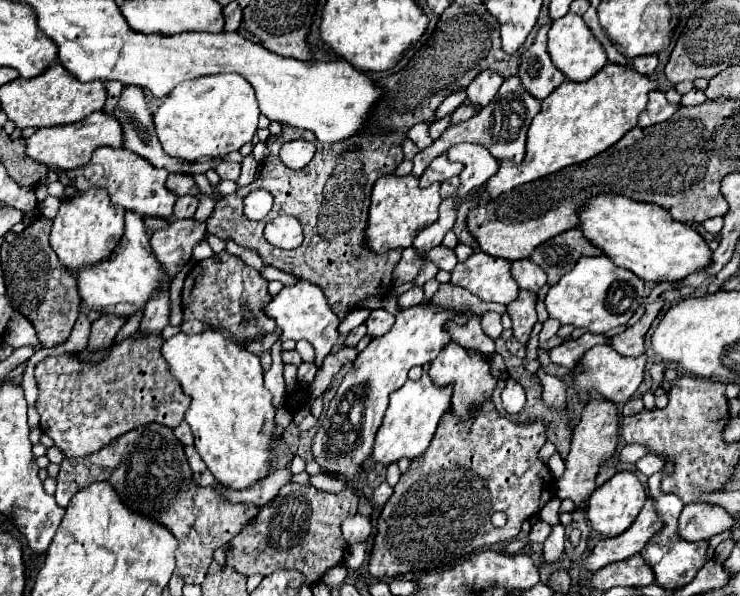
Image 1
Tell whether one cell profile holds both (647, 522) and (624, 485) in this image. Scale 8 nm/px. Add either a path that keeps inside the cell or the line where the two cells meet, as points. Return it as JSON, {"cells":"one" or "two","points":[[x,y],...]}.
{"cells":"two","points":[[599,538],[614,538],[626,532],[642,512],[648,495]]}

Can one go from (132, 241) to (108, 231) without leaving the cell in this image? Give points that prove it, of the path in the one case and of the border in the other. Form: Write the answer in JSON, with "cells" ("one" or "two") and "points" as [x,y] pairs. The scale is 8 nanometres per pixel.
{"cells":"two","points":[[75,274],[78,272],[78,269],[97,264],[97,262],[111,255],[111,252],[117,247],[125,233],[126,211]]}

